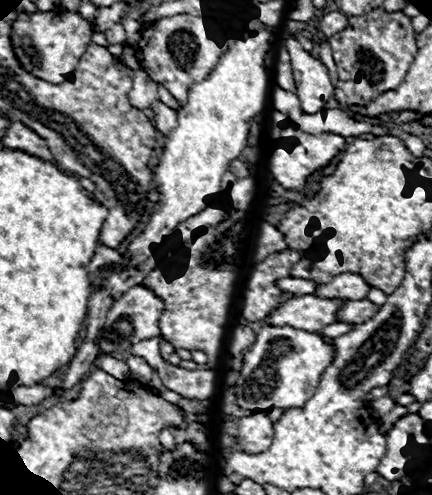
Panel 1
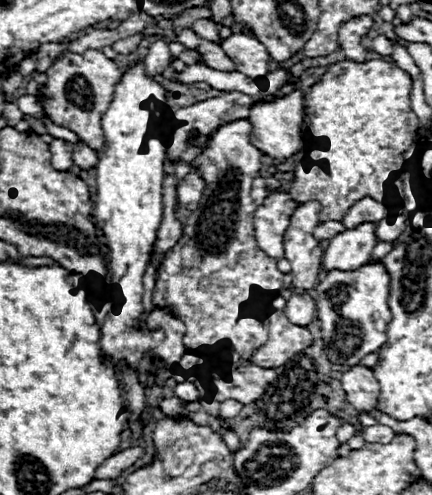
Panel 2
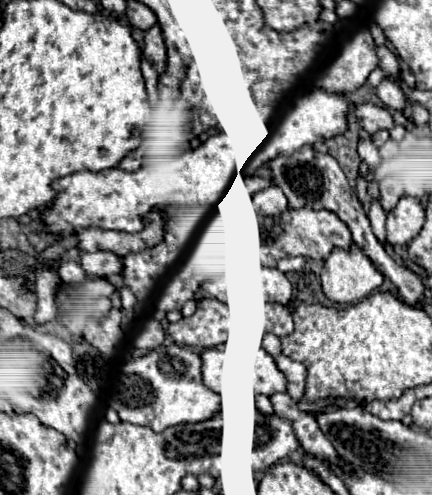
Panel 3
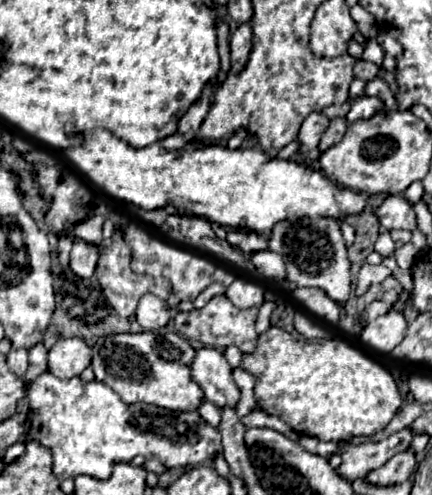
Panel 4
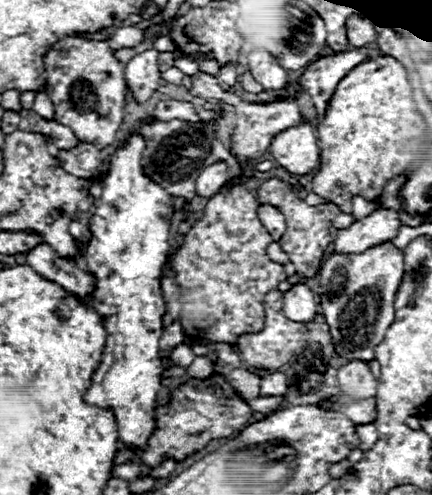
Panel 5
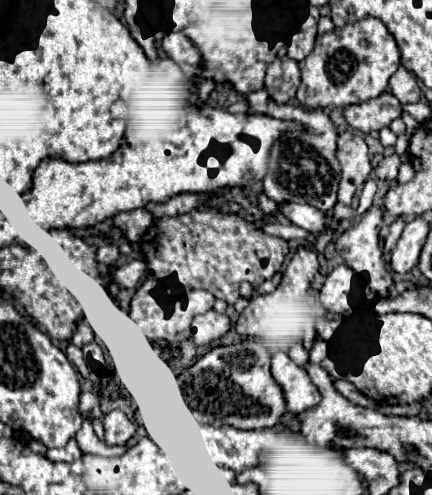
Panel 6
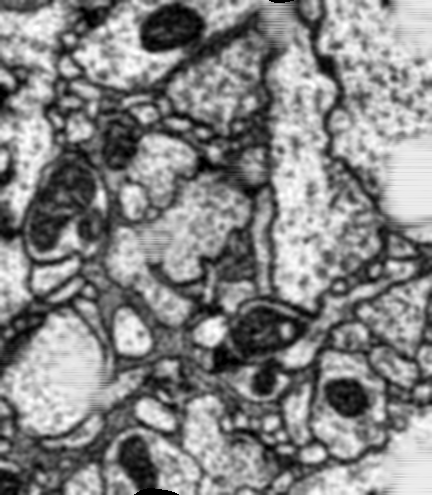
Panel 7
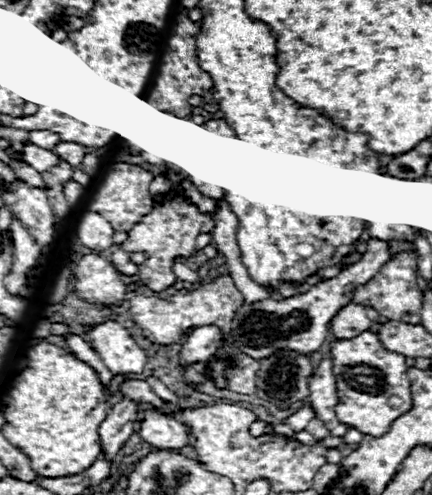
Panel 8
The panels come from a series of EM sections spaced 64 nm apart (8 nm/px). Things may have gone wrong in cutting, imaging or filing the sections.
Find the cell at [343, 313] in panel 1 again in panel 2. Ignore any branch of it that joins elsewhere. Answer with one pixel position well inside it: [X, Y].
[388, 230]

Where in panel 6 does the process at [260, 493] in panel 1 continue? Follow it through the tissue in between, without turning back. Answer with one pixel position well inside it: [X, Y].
[71, 452]

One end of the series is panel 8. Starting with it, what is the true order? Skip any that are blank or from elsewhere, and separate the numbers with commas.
8, 7, 6, 5, 4, 3, 2, 1

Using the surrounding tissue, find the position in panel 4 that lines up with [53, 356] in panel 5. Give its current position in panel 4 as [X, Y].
[121, 88]

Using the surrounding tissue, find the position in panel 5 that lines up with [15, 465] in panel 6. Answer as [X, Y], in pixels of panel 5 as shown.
[365, 489]

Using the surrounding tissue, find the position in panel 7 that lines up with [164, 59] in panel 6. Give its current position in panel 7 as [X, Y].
[409, 244]

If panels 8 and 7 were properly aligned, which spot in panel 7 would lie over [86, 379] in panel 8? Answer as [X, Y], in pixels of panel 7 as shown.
[91, 349]

